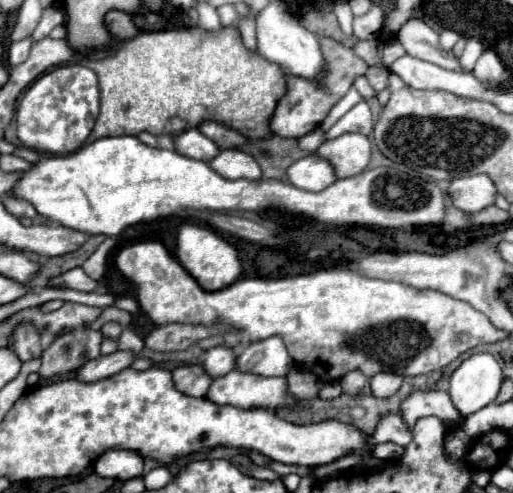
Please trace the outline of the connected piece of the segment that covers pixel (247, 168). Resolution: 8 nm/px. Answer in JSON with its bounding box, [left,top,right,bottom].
[209,150,263,180]

